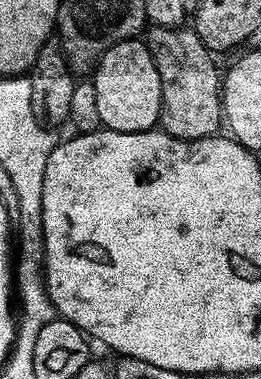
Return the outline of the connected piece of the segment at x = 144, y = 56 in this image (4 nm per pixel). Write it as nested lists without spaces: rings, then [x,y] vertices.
[[[143,39],[123,40],[110,50],[106,50],[100,63],[94,69],[92,80],[94,90],[98,94],[98,118],[101,125],[110,132],[151,132],[160,123],[160,107],[162,106],[162,82],[158,82],[158,66],[154,66],[152,51]]]

